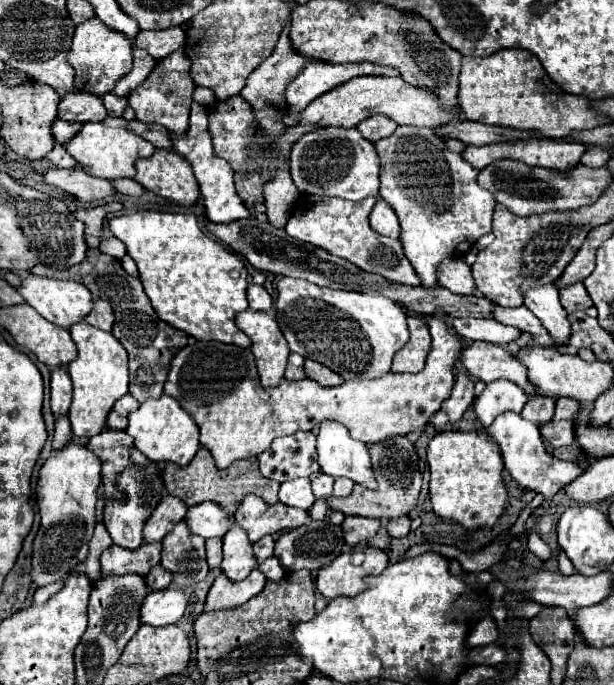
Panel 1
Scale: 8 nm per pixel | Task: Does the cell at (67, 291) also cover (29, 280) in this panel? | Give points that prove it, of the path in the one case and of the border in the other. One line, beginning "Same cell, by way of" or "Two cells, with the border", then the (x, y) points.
Same cell, by way of (48, 286)

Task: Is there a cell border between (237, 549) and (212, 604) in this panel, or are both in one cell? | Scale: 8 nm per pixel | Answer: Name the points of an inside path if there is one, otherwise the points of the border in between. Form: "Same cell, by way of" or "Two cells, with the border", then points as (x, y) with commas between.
Two cells, with the border (222, 573), (229, 580), (231, 580), (231, 582), (239, 583), (243, 580), (246, 580), (247, 576), (249, 576), (249, 574), (256, 567), (258, 567)

